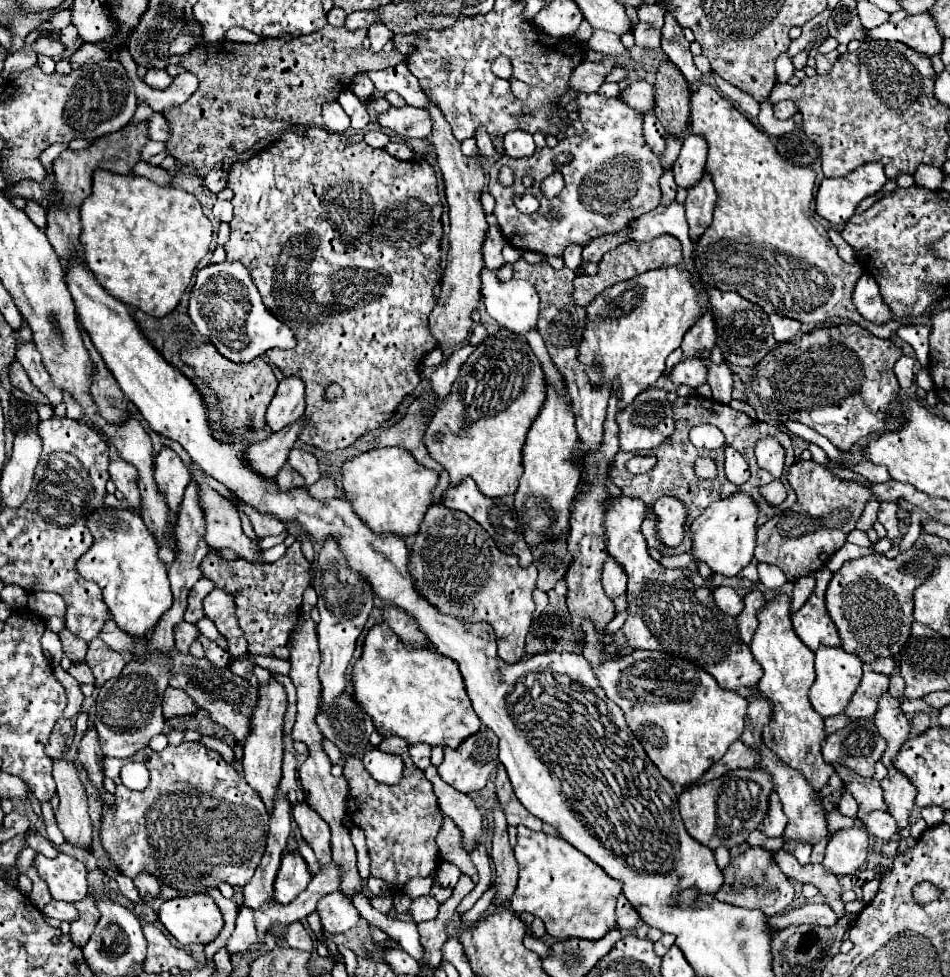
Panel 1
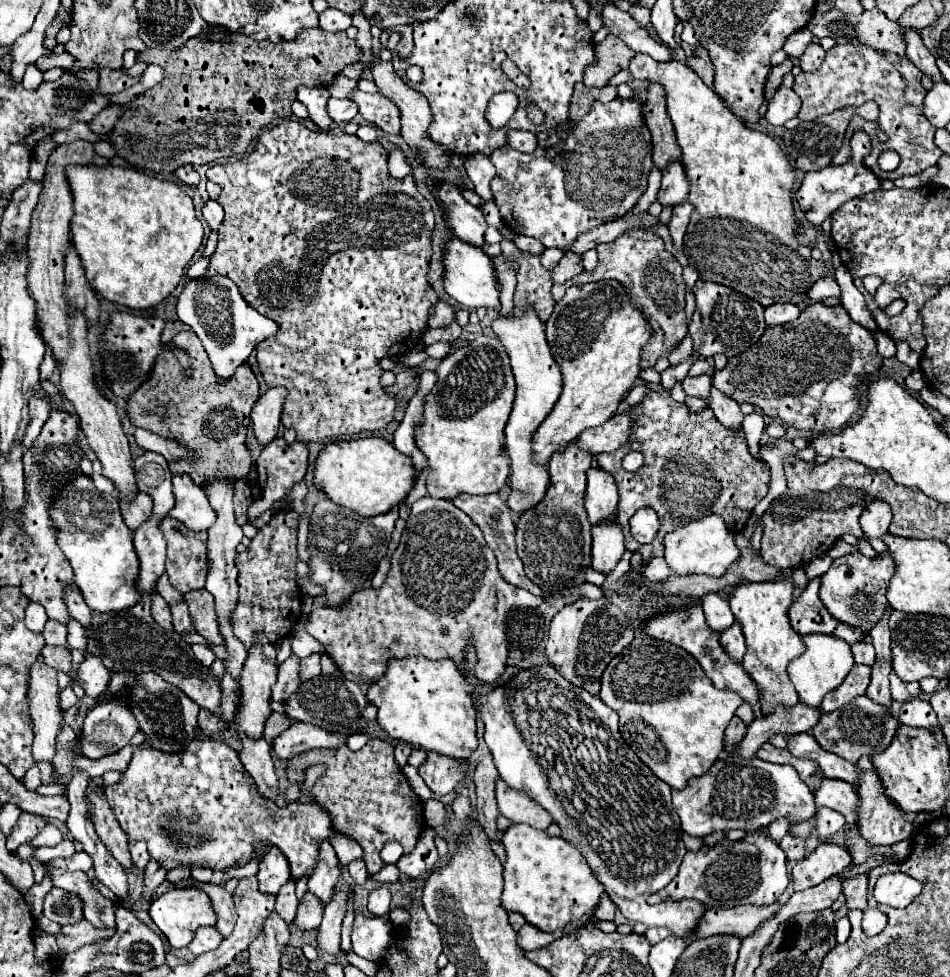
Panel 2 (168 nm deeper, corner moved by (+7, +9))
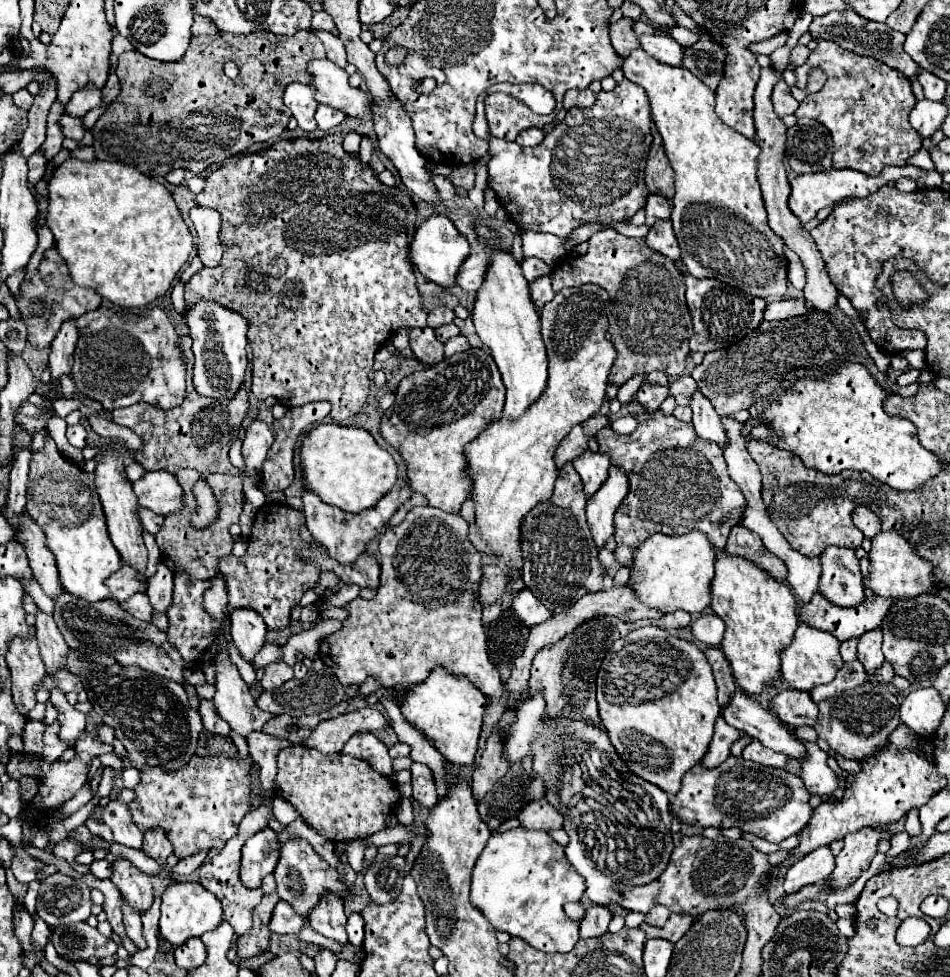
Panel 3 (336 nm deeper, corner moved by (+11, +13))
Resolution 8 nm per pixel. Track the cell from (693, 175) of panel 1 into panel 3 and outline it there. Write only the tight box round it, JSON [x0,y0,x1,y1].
[644,195,672,227]

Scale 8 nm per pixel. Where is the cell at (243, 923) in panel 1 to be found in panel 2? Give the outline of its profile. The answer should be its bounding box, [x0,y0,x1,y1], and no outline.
[188,927,224,957]

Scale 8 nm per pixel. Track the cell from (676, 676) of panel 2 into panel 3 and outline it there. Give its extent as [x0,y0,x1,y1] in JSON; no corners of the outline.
[596,627,720,795]

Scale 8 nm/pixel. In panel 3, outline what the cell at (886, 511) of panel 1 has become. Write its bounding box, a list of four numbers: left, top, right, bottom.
[852,507,880,539]

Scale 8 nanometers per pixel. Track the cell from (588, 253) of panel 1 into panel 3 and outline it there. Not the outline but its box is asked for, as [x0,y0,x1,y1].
[530,277,554,313]

